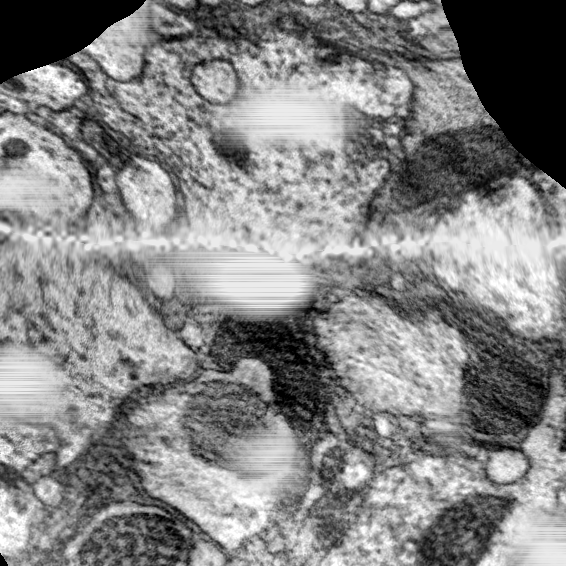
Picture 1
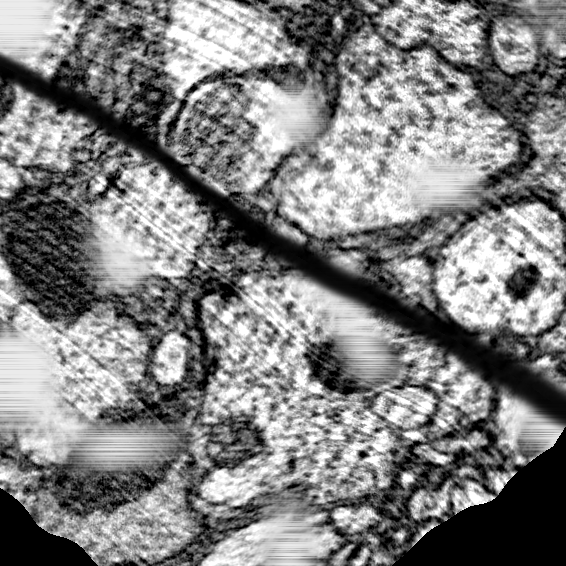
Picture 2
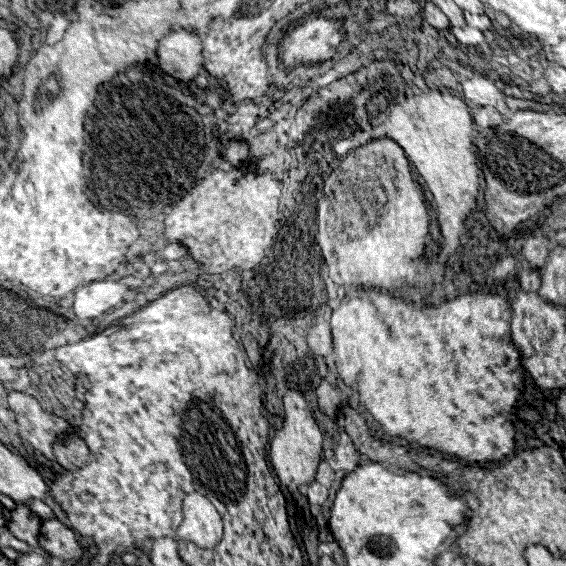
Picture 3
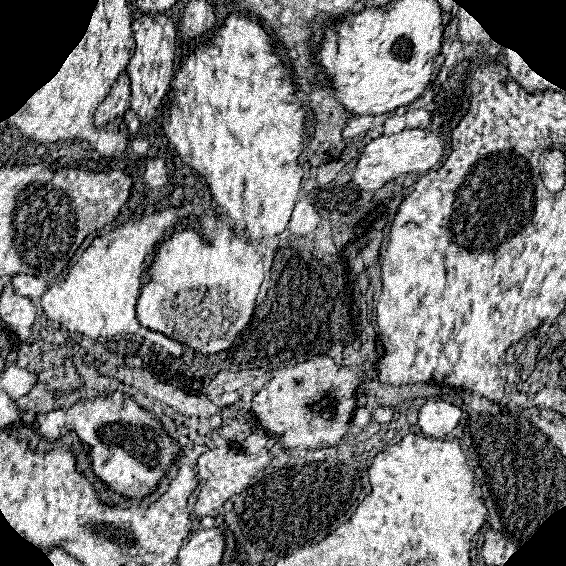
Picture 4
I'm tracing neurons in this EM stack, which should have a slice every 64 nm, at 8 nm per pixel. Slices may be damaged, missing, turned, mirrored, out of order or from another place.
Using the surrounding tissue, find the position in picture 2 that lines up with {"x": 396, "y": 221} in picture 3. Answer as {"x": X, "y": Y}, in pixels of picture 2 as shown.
{"x": 253, "y": 114}

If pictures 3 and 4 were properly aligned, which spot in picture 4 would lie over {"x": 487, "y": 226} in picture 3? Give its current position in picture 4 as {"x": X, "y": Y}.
{"x": 125, "y": 194}

